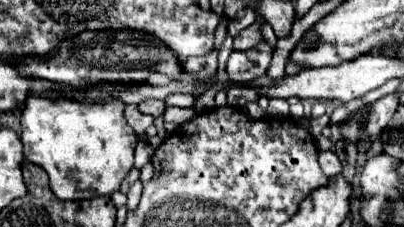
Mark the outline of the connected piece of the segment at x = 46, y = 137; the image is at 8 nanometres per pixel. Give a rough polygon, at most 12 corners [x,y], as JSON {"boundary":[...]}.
{"boundary":[[30,95],[26,161],[62,201],[110,197],[132,169],[124,103]]}

